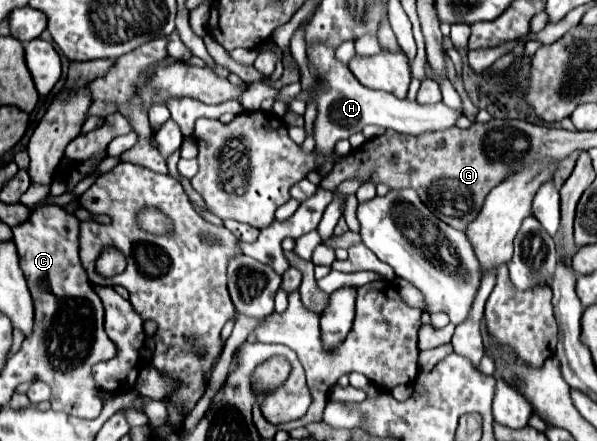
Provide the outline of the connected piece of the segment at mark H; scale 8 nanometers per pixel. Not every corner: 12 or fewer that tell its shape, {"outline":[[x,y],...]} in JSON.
{"outline":[[334,48],[306,50],[322,178],[338,140],[374,124],[402,134],[454,126],[458,110],[358,84]]}

